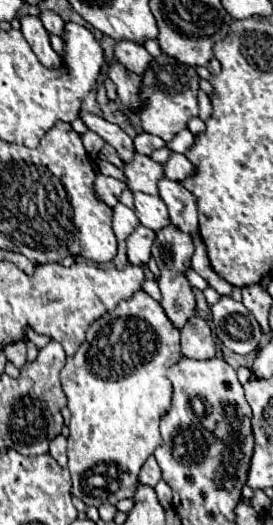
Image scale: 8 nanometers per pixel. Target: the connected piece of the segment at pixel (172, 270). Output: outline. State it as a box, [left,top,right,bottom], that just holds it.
[153,226,195,328]

